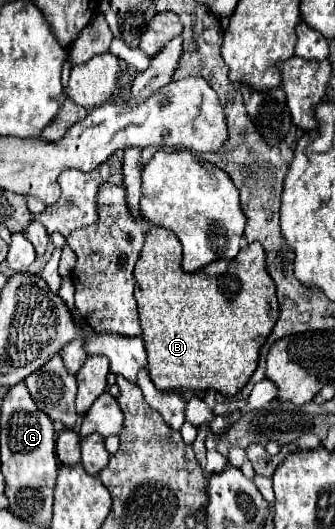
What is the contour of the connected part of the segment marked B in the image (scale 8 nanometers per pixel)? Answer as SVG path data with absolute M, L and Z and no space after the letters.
M151 225L145 233L145 245L135 265L135 299L139 305L139 321L149 359L147 371L151 381L163 391L211 389L231 397L253 375L259 347L265 343L279 317L275 285L265 271L265 251L261 243L251 243L247 249L241 249L235 259L209 263L209 267L195 273L185 273L181 269L181 260L182 246L176 235L159 225Z

